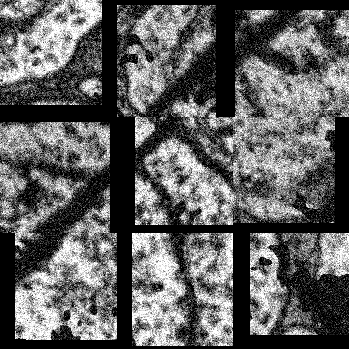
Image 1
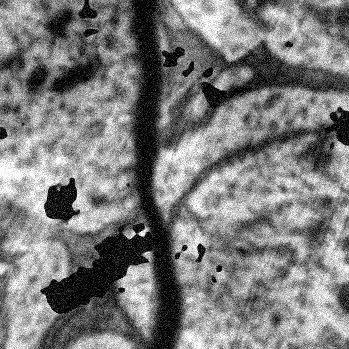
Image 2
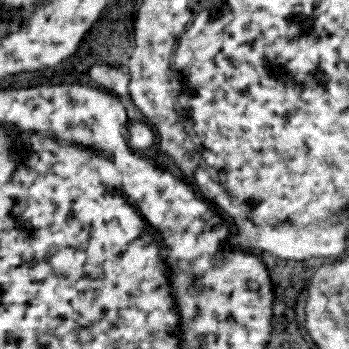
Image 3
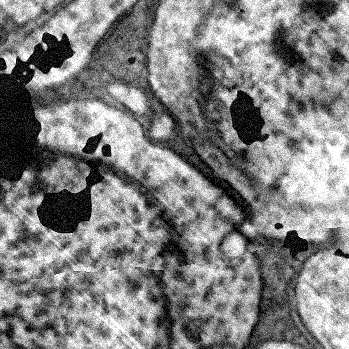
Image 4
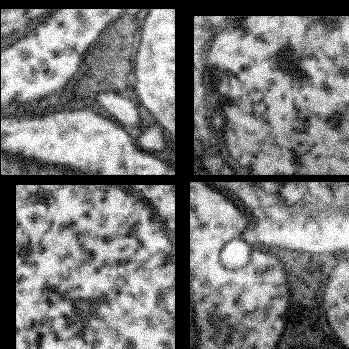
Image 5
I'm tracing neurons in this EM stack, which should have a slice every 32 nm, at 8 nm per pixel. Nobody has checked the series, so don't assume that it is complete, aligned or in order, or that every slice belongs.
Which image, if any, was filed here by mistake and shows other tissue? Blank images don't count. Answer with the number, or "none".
none

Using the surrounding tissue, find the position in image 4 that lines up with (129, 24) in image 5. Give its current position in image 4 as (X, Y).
(142, 16)

